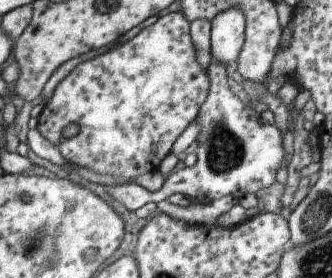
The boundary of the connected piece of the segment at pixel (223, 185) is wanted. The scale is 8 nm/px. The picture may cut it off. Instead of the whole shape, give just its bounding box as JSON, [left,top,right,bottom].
[103,71,284,211]

